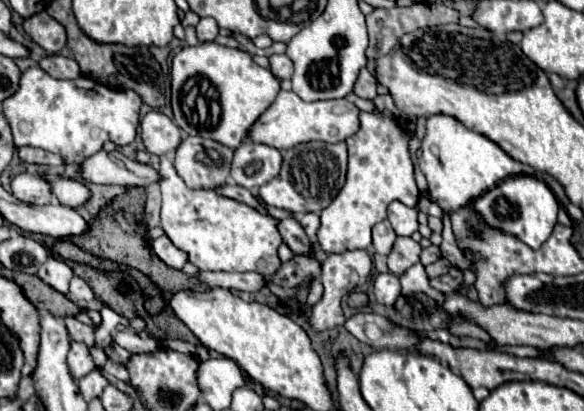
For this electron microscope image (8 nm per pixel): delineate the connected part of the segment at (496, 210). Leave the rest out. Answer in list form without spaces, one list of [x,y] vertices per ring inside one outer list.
[[[518,175],[518,177],[504,179],[500,185],[480,195],[474,201],[474,209],[492,227],[498,227],[510,235],[516,235],[532,249],[538,249],[550,237],[556,225],[556,213],[560,209],[560,203],[544,181],[534,179],[532,175]]]

